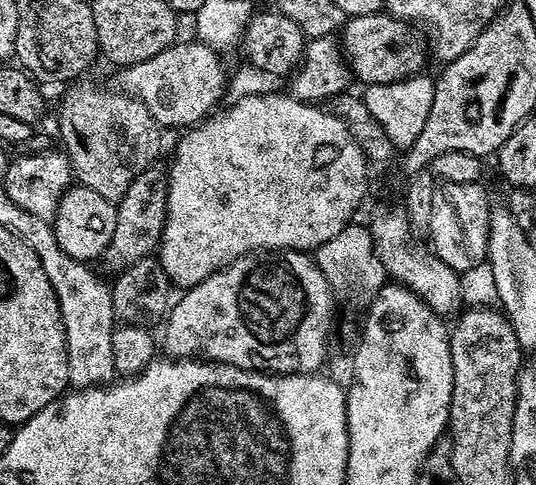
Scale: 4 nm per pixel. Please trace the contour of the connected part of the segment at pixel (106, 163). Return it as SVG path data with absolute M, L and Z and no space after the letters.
M84 82L77 84L82 86L74 85L74 90L61 102L63 153L69 160L72 177L80 185L116 204L123 192L131 188L131 180L158 161L163 130L137 98L120 89L108 90L93 82Z

